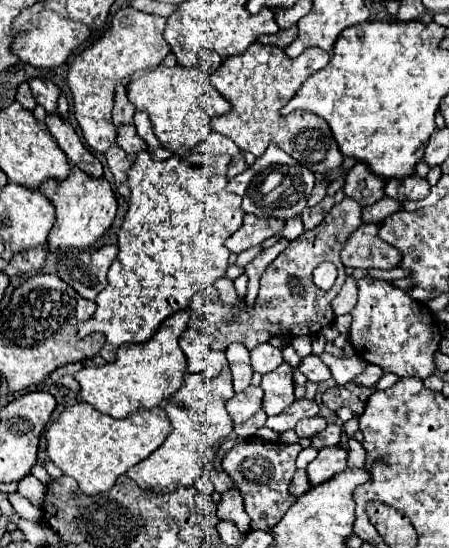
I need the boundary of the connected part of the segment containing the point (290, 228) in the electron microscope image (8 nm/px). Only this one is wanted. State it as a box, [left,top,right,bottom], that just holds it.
[281,217,303,241]

